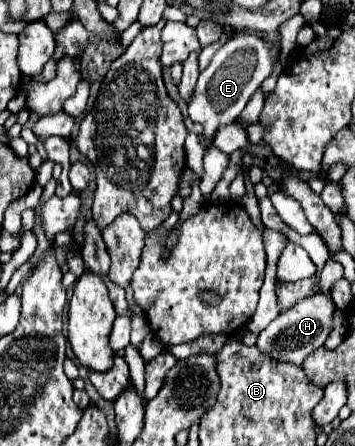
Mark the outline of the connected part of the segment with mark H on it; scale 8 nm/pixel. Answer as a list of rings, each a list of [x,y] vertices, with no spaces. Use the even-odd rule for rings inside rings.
[[[317,294],[313,298],[299,300],[291,310],[279,314],[261,334],[257,340],[257,348],[267,352],[267,356],[275,356],[275,360],[291,360],[293,364],[303,364],[305,358],[315,352],[319,346],[325,344],[333,330],[333,314],[335,304],[329,296]]]

